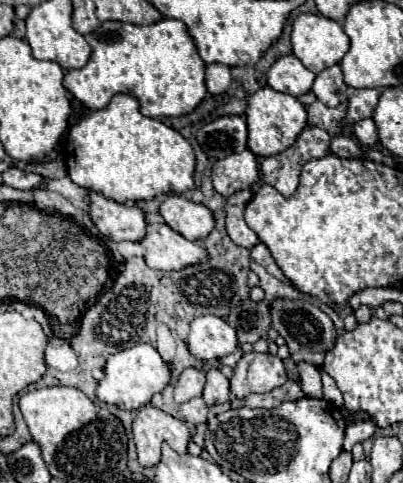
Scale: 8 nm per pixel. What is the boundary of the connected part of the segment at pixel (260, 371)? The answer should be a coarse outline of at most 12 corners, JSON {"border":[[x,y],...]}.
{"border":[[247,352],[231,392],[245,398],[287,382],[281,358]]}

